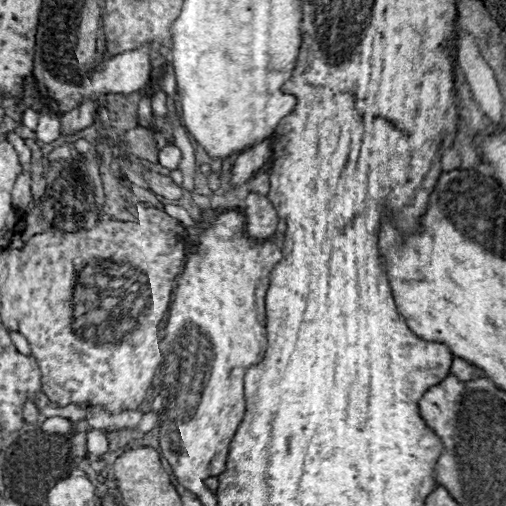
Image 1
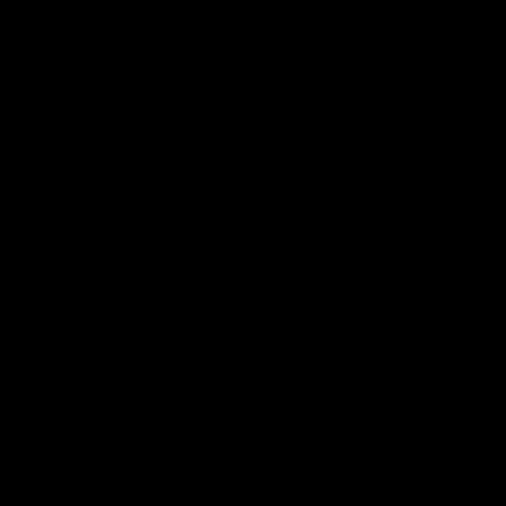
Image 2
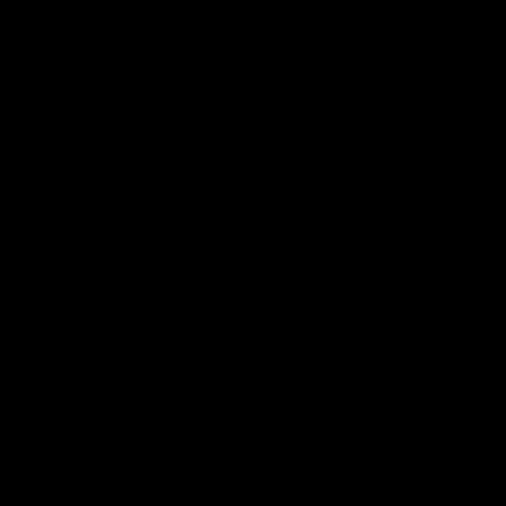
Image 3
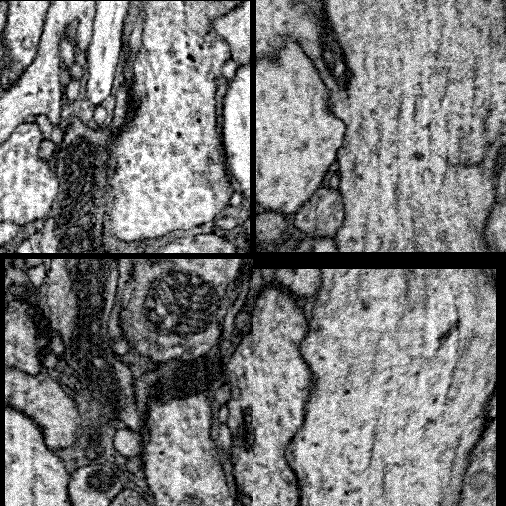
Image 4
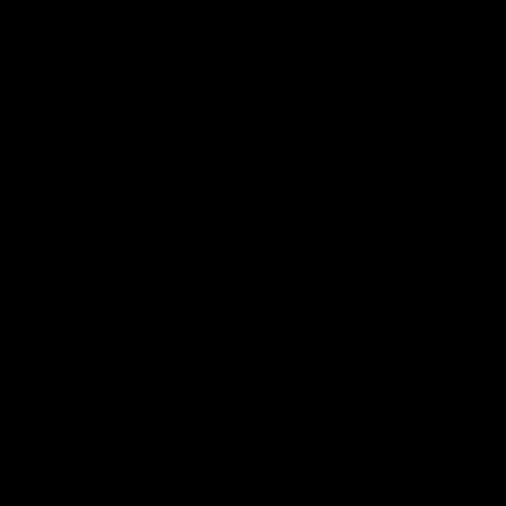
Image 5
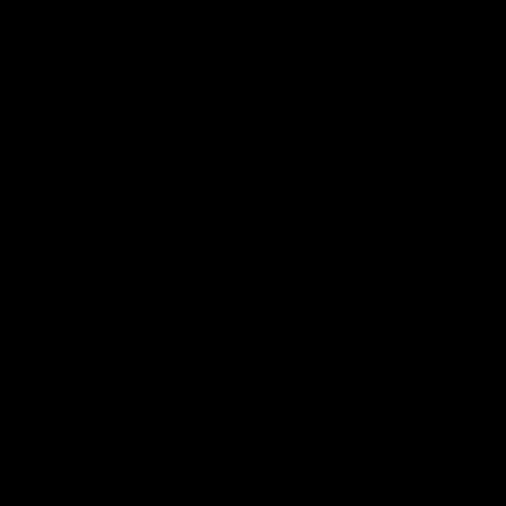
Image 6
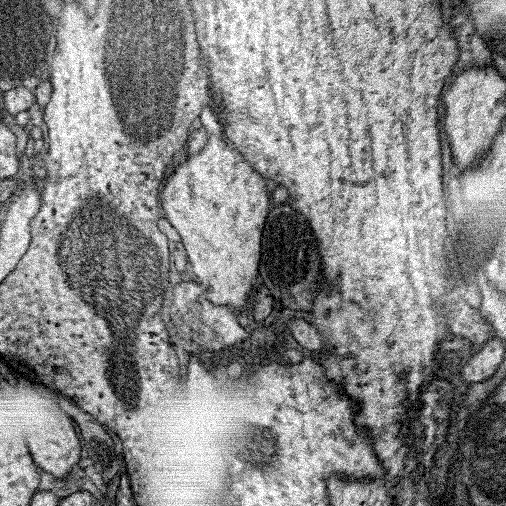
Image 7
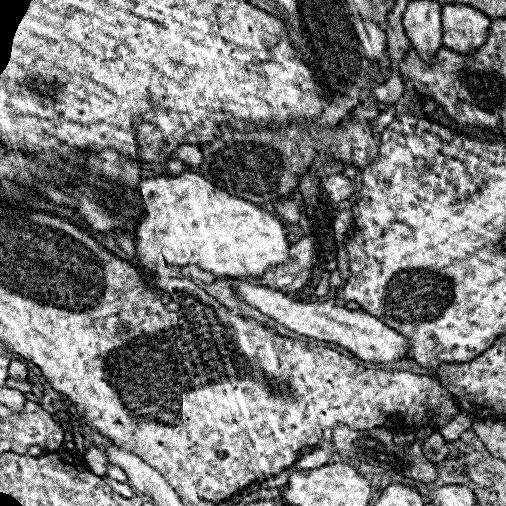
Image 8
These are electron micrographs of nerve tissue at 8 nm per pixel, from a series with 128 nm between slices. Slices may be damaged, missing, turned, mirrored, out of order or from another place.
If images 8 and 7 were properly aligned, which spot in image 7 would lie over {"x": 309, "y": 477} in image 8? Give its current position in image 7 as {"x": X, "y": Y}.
{"x": 59, "y": 420}

